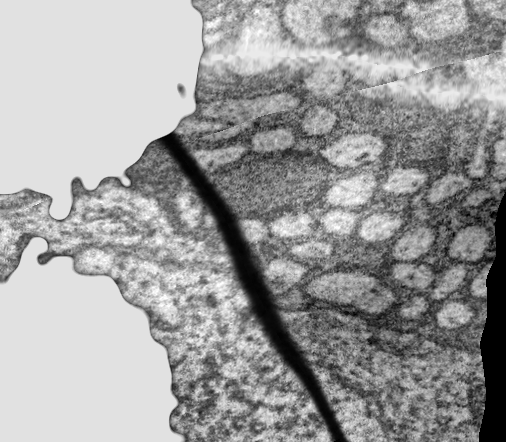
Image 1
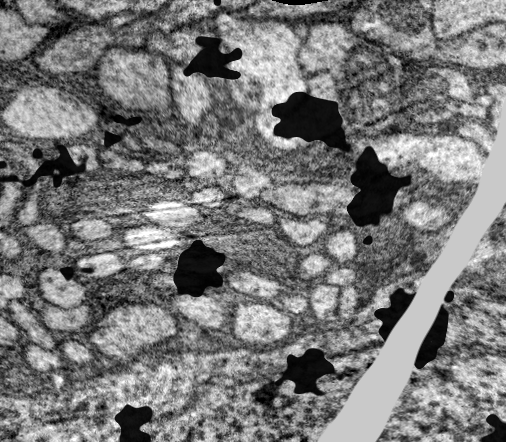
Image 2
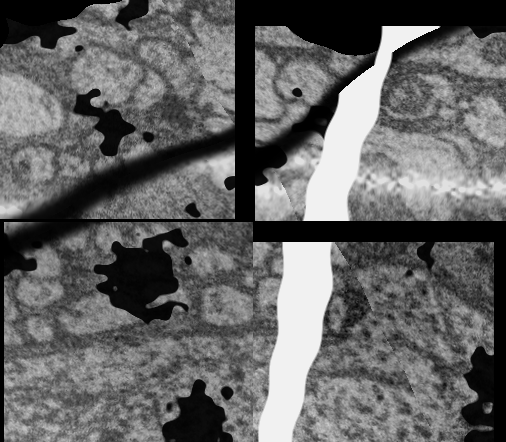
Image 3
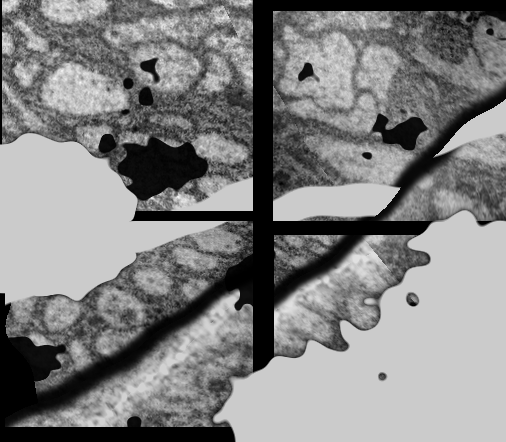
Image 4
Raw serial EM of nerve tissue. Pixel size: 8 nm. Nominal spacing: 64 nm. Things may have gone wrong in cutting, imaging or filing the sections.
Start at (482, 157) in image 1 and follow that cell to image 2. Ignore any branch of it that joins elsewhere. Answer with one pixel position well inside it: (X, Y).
(27, 214)

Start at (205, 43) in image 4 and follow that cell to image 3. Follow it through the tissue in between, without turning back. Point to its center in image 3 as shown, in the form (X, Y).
(184, 71)

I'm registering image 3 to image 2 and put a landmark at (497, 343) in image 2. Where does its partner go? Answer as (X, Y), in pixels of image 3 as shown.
(429, 341)

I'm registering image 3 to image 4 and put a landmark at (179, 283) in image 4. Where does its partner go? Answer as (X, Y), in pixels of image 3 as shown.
(93, 236)

